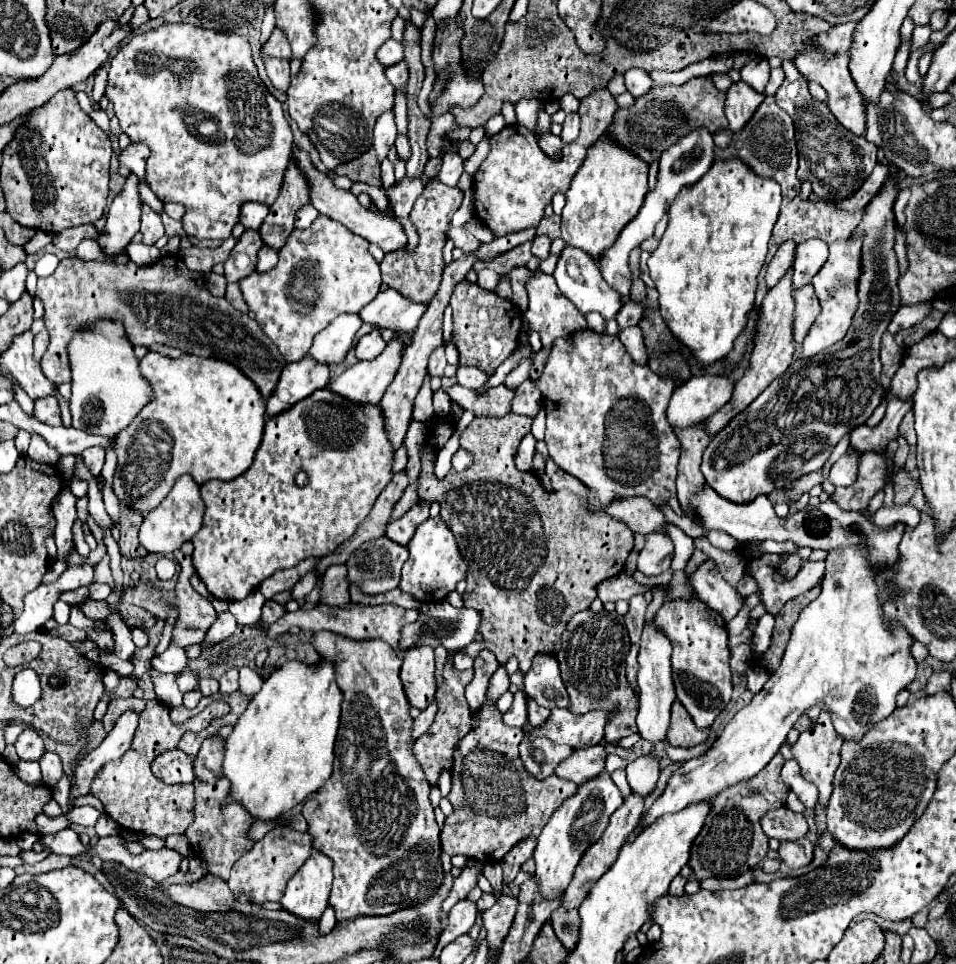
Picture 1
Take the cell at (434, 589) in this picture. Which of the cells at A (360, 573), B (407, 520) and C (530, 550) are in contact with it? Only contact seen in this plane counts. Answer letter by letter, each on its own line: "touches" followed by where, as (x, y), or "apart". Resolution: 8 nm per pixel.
A: touches (403, 564)
B: touches (415, 530)
C: touches (456, 544)

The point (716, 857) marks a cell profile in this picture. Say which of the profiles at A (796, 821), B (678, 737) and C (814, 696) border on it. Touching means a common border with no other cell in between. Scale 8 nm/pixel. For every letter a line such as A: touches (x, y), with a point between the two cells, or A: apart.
A: touches (762, 817)
B: apart
C: touches (745, 778)

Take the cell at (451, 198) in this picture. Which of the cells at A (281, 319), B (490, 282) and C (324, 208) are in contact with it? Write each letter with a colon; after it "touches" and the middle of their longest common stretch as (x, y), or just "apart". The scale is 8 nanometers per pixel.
A: touches (380, 273)
B: apart
C: touches (395, 250)

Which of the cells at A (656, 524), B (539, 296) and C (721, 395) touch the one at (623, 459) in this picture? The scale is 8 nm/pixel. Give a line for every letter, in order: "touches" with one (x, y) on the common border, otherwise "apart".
A: touches (630, 497)
B: touches (553, 346)
C: touches (667, 406)

